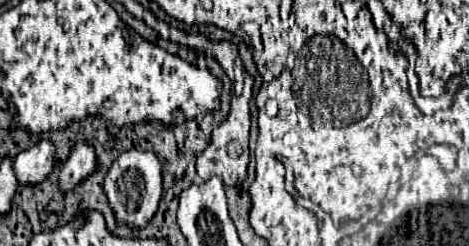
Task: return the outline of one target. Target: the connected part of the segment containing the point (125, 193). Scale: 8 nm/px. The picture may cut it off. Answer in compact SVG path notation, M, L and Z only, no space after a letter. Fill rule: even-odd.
M126 151L122 153L110 167L104 179L104 193L114 211L116 223L126 225L130 229L144 229L154 213L158 211L158 203L162 197L162 165L154 153L144 151Z

